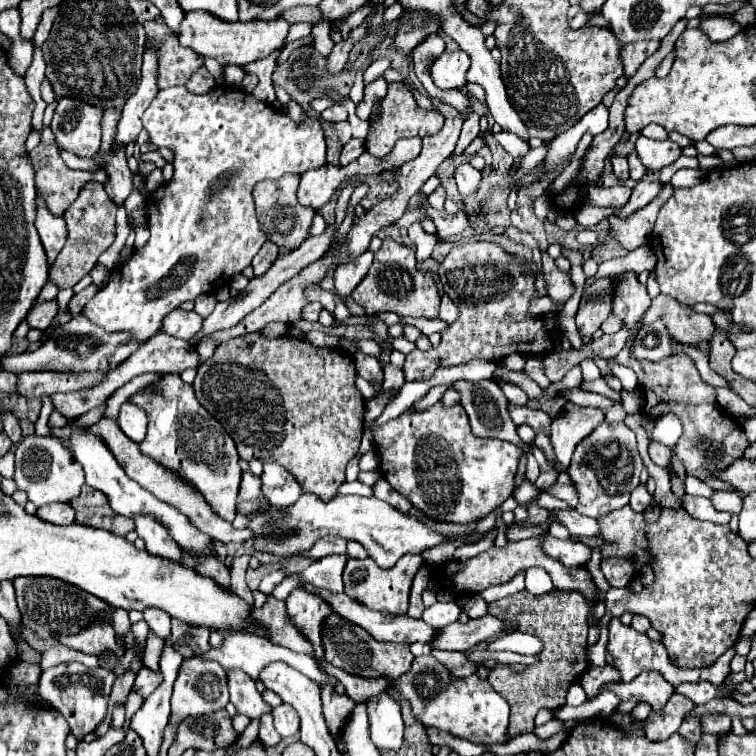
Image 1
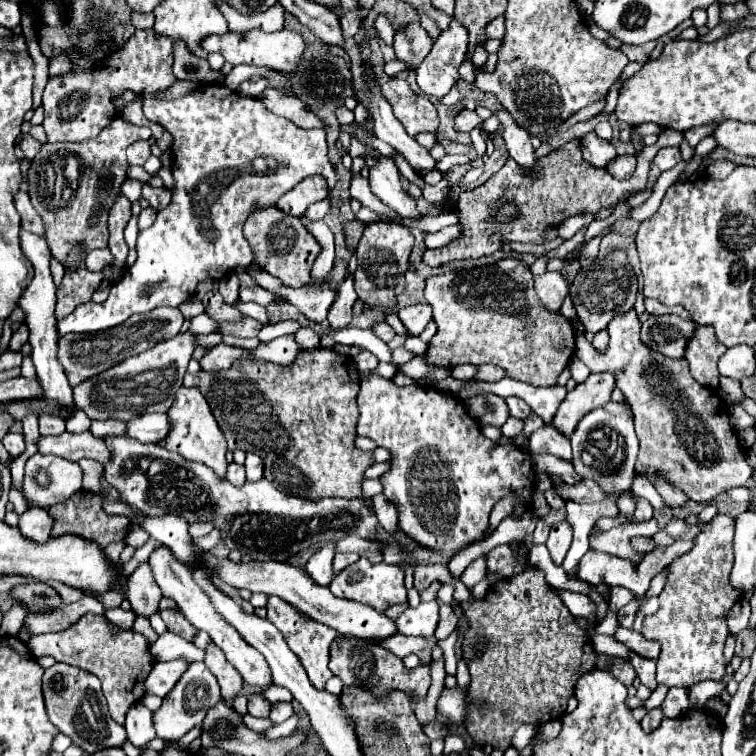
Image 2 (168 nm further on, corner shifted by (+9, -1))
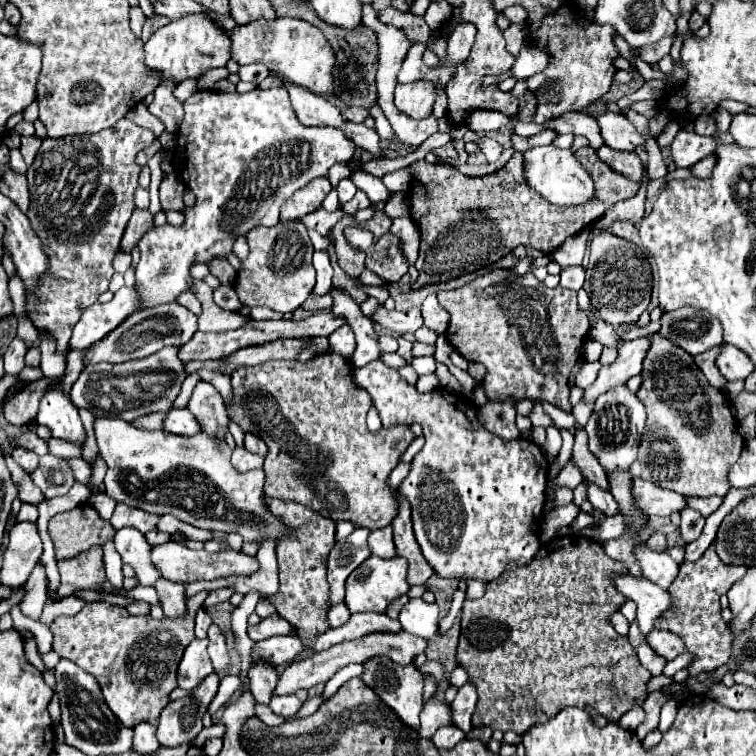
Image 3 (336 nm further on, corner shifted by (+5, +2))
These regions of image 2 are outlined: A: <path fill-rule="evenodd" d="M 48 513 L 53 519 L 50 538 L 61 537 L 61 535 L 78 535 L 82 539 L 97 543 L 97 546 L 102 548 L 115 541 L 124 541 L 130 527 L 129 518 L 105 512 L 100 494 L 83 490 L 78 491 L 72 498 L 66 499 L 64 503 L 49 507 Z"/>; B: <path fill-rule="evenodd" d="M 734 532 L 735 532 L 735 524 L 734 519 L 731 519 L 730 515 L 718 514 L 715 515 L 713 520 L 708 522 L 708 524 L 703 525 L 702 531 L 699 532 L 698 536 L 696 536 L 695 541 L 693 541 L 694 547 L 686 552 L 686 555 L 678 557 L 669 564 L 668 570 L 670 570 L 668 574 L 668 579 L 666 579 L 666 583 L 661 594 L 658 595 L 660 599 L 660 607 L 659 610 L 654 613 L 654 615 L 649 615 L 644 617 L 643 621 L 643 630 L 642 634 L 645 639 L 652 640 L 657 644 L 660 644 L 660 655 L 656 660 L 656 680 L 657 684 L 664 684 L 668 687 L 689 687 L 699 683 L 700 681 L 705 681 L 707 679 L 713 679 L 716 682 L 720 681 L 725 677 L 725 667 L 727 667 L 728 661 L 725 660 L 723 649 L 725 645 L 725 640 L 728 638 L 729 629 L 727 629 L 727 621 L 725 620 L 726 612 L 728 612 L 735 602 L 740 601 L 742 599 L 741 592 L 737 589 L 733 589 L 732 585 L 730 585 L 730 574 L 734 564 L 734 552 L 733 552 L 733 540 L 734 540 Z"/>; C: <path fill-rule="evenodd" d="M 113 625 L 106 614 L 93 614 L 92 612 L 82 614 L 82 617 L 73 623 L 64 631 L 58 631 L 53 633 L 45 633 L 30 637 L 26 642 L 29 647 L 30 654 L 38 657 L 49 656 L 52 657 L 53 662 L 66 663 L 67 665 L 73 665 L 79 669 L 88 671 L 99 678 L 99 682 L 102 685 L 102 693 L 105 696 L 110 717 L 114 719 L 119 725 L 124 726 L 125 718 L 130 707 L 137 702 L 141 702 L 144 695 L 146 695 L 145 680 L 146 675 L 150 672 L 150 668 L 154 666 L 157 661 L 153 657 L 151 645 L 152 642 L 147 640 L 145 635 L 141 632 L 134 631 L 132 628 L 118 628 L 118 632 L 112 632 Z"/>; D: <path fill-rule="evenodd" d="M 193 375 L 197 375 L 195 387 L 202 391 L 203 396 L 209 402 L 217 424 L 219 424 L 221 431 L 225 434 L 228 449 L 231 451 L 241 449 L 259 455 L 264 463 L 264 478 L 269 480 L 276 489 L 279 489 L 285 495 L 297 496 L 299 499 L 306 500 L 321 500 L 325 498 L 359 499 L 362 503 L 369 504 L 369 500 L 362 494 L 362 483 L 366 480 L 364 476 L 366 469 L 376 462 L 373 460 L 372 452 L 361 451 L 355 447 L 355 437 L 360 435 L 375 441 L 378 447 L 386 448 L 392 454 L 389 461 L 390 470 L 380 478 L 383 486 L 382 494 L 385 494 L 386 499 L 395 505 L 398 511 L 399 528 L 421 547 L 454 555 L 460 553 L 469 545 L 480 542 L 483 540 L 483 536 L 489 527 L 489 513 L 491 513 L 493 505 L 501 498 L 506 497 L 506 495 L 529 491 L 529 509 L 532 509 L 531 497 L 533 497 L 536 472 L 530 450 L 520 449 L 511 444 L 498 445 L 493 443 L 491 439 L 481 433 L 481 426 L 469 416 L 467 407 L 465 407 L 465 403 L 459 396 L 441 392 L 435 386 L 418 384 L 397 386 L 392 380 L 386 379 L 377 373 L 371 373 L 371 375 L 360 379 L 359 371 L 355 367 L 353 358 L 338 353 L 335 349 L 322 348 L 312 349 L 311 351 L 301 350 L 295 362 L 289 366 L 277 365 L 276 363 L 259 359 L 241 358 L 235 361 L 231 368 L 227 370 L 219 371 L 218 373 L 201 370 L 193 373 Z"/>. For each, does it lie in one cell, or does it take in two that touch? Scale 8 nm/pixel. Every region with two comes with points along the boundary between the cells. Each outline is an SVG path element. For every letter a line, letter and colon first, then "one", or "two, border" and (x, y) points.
A: one
B: one
C: one
D: two, border (360, 379), (356, 397), (359, 416), (355, 430), (358, 434)

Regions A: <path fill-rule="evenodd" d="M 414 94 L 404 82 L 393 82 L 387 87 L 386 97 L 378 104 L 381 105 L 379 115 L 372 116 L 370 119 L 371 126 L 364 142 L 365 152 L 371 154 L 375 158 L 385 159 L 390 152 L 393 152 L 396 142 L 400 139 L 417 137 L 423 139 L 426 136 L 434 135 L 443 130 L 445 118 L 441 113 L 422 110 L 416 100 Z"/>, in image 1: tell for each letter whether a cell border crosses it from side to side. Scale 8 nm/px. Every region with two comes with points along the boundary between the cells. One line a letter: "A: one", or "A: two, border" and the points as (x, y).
A: one

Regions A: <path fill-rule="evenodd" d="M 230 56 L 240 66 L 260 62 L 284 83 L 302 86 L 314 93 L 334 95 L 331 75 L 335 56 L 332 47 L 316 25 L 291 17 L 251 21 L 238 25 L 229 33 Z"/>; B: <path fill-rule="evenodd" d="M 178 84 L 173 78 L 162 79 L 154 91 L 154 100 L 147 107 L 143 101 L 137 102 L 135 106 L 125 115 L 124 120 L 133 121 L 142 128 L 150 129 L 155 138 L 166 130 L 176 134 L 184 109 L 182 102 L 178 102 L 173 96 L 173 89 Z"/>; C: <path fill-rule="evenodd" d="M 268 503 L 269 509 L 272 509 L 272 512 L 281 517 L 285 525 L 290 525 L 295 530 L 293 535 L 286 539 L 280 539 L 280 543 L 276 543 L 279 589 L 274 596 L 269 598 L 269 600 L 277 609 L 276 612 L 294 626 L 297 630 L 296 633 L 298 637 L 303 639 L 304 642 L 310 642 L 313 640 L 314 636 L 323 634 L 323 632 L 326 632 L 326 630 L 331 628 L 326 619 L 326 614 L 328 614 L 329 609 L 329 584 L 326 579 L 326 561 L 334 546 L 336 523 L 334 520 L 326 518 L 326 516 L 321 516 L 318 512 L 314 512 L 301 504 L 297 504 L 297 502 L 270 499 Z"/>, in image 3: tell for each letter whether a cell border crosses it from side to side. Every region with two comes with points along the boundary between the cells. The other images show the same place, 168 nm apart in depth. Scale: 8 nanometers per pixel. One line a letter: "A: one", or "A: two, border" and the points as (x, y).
A: one
B: two, border (148, 107), (147, 109), (164, 125), (165, 129)
C: one

